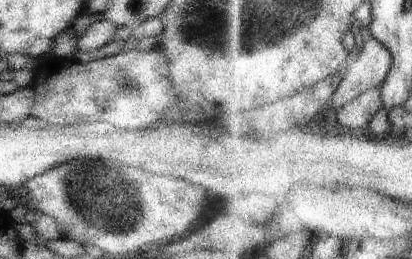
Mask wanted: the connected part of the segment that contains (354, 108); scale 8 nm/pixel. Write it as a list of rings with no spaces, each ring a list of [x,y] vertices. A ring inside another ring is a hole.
[[[374,88],[370,92],[366,92],[364,96],[356,98],[354,102],[346,104],[340,112],[338,118],[346,128],[340,128],[346,131],[358,132],[366,127],[374,120],[374,116],[382,110],[383,92],[380,88]]]

